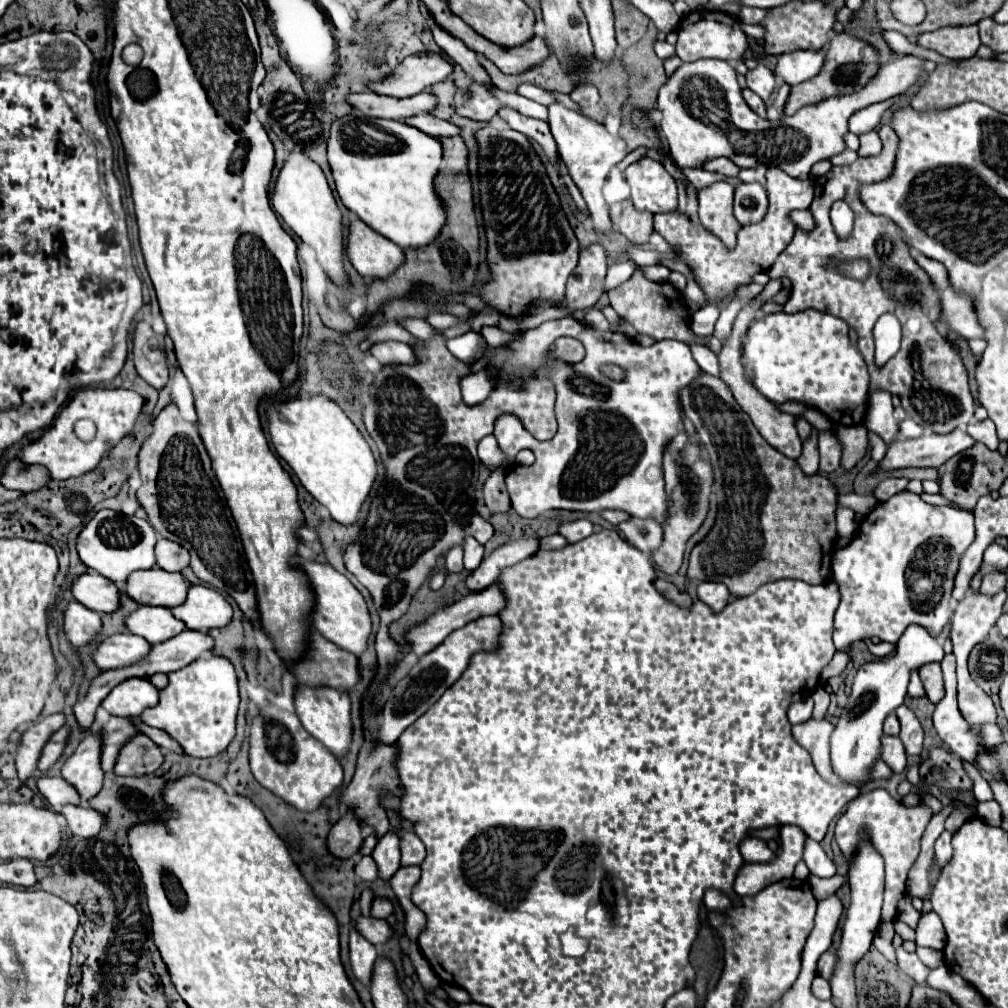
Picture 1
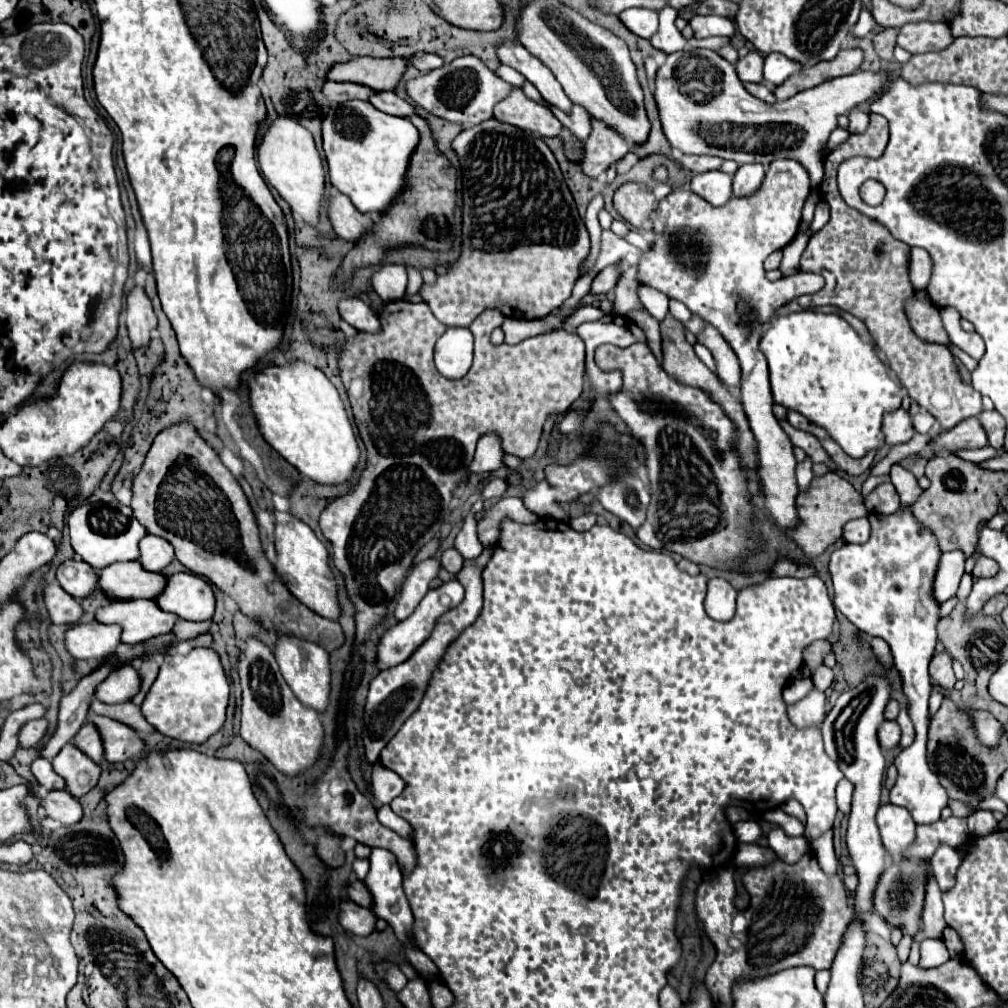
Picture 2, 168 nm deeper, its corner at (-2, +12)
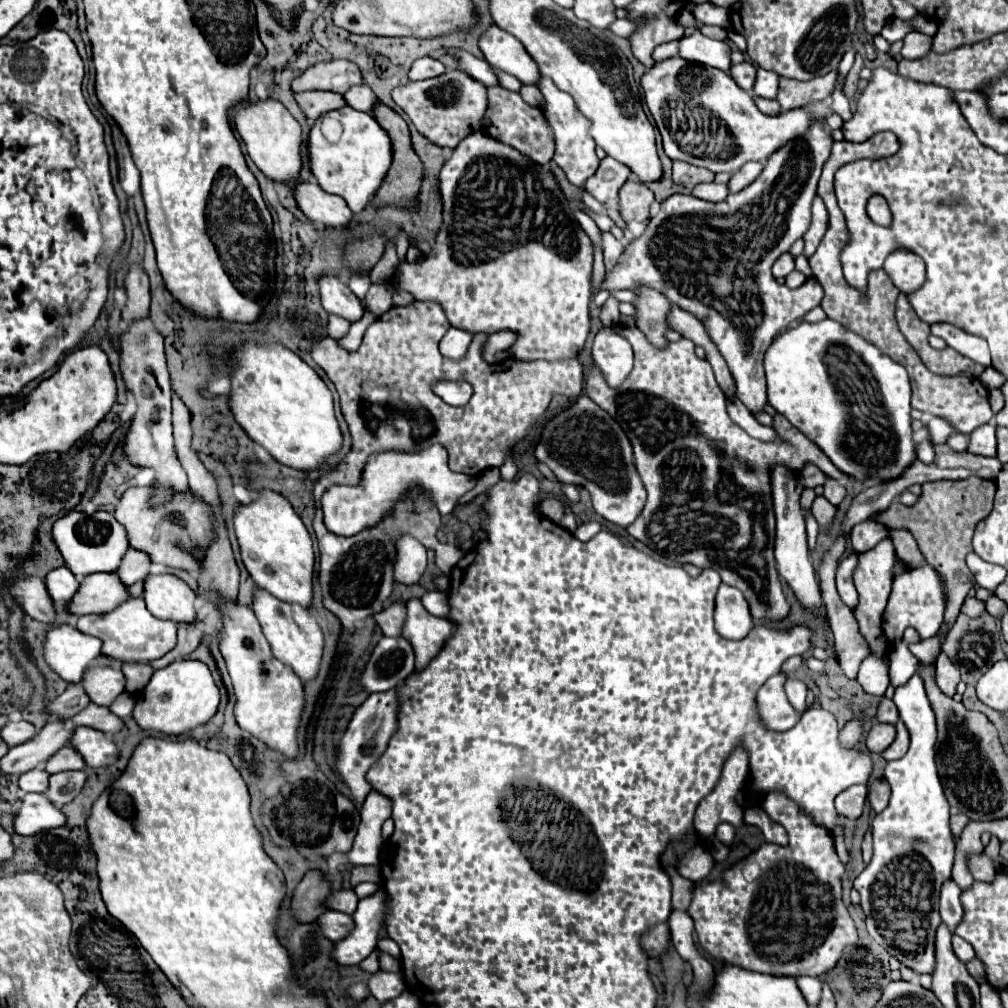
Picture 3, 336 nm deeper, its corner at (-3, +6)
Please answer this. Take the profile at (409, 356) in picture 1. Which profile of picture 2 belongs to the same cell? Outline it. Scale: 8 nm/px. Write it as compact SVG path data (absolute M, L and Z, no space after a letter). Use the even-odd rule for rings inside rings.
M341 298L337 302L339 314L345 322L363 332L379 332L377 314L361 298Z

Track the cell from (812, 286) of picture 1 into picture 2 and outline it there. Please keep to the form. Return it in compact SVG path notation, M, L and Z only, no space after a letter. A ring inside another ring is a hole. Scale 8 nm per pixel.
M869 114L869 128L863 134L851 134L847 142L839 144L827 158L823 160L825 176L821 184L821 198L831 206L831 220L811 236L803 256L801 270L815 272L825 278L825 286L821 292L811 296L801 296L797 302L803 308L809 306L837 306L847 310L855 318L859 318L877 348L885 354L889 368L897 374L899 382L907 388L909 396L925 410L929 410L935 420L943 428L953 428L961 420L971 416L979 416L983 410L981 394L975 392L971 384L965 384L955 368L953 354L939 344L921 342L915 332L911 332L909 320L903 312L905 300L913 294L911 282L907 280L907 252L911 250L907 244L895 240L887 228L879 228L867 216L847 208L843 198L839 196L835 176L837 166L853 156L869 156L879 158L889 142L889 126L887 120L879 114Z

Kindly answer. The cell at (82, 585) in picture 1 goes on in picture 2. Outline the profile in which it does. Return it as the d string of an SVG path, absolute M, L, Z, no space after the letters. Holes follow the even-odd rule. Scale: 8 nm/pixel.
M65 560L57 568L57 580L67 594L83 598L95 590L97 574L89 564L83 564L83 560Z

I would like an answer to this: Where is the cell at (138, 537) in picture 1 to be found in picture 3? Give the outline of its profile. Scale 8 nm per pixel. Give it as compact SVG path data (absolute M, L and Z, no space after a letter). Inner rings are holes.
M74 510L54 524L52 534L68 570L72 570L78 580L94 572L116 572L120 568L120 558L124 558L130 548L128 532L120 526L120 522L116 522L114 514L106 510L98 510L92 516Z

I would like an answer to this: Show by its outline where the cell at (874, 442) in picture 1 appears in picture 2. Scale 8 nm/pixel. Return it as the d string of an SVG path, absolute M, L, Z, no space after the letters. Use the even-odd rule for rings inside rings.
M895 464L895 466L891 468L889 476L891 476L891 484L895 486L895 490L897 490L899 498L901 498L901 506L899 506L901 510L907 508L909 504L913 504L913 500L923 492L923 490L917 486L917 478L915 478L909 470L901 468L899 464Z

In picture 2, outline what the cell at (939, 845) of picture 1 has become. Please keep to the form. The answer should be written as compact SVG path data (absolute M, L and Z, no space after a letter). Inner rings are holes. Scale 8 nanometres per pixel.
M939 846L939 850L931 858L931 870L933 876L941 888L941 892L949 892L955 886L955 872L961 864L961 854L957 848L951 846Z

